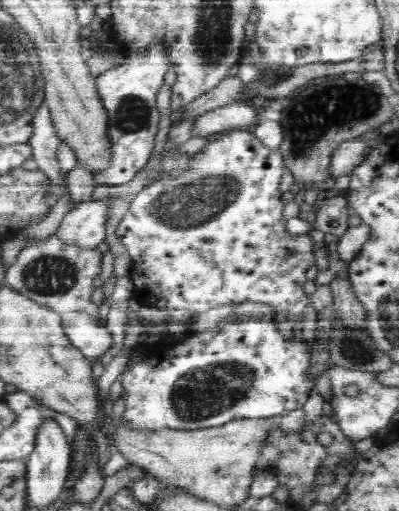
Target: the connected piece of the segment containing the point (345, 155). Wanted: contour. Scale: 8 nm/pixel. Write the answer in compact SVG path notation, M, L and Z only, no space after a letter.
M359 137L341 143L332 153L329 172L331 177L350 174L365 158L366 145Z

